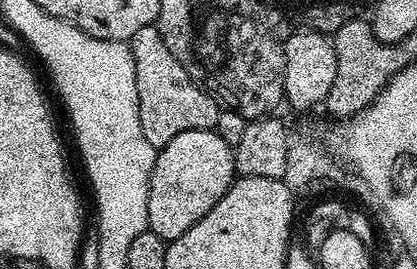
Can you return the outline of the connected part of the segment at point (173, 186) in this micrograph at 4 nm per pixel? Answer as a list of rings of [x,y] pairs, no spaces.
[[[214,129],[181,131],[177,139],[169,139],[169,143],[156,152],[153,175],[149,179],[147,228],[161,235],[163,241],[177,240],[193,223],[213,211],[236,176],[235,150]]]

